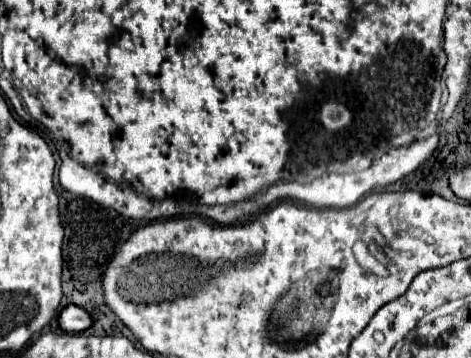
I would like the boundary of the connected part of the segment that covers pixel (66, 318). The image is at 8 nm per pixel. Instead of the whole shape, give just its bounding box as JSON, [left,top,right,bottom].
[58,305,92,333]

